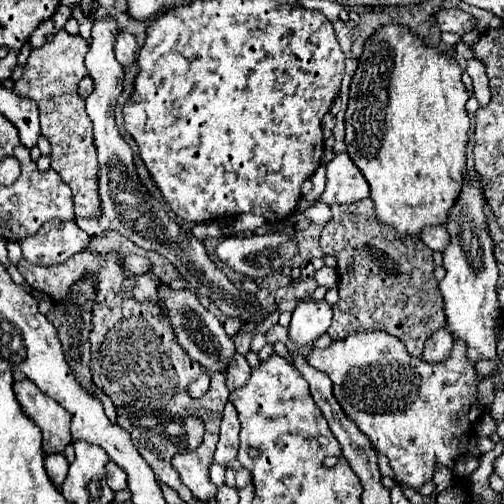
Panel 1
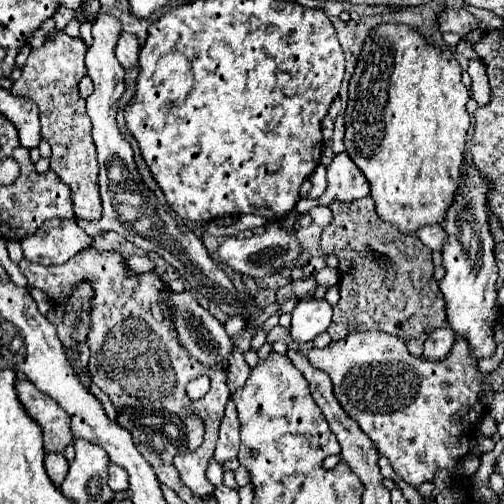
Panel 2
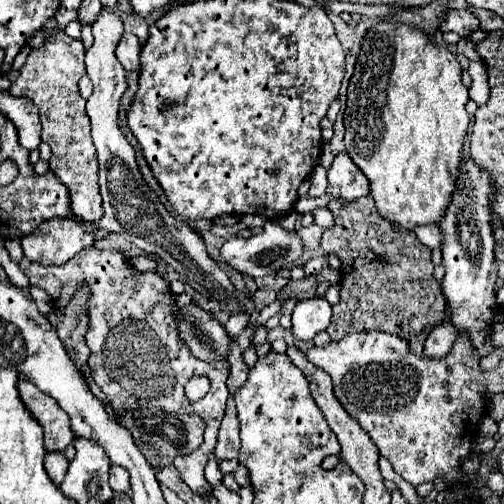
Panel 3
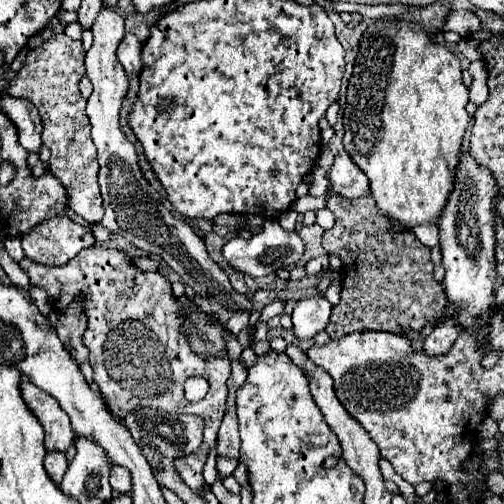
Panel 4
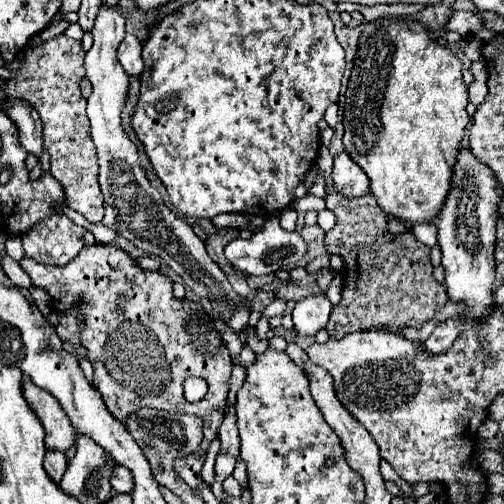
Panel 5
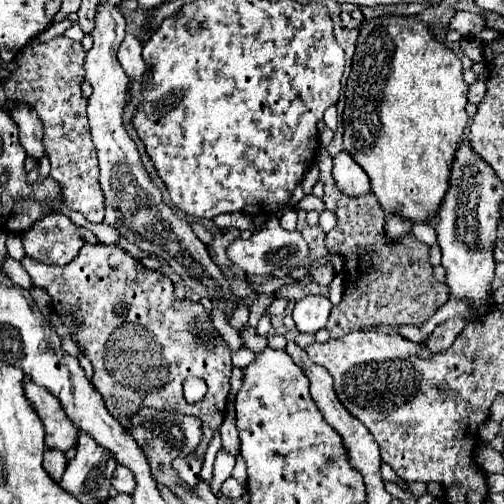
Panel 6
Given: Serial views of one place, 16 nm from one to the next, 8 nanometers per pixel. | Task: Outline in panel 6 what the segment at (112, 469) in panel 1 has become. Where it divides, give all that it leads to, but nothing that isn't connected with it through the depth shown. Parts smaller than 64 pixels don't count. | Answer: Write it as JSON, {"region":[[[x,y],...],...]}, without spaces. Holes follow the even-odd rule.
{"region":[[[118,466],[118,468],[114,470],[114,476],[112,476],[112,486],[114,486],[118,492],[132,494],[134,488],[136,488],[136,478],[134,478],[132,470],[128,470],[126,466]]]}

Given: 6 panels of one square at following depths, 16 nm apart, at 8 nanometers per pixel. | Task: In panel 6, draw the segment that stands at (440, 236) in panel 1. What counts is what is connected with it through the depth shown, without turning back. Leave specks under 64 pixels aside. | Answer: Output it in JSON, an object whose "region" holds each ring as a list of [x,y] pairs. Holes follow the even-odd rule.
{"region":[[[416,224],[416,226],[412,228],[412,234],[414,234],[414,238],[416,238],[416,240],[426,242],[428,246],[436,242],[436,232],[434,232],[434,226],[428,226],[428,224]]]}

